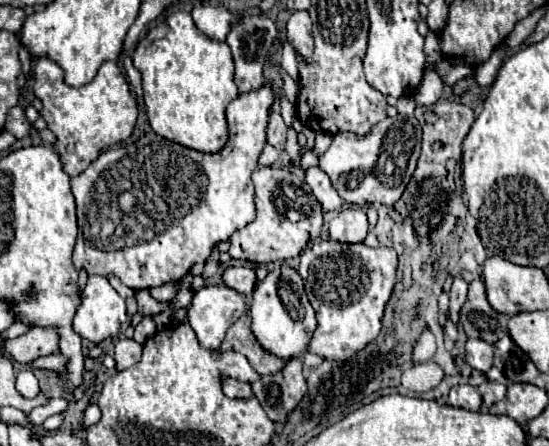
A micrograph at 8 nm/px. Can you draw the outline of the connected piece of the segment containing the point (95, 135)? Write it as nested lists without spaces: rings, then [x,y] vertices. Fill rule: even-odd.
[[[42,57],[34,67],[34,95],[42,101],[42,117],[48,129],[56,135],[56,153],[64,171],[70,177],[80,175],[92,161],[98,159],[104,147],[126,141],[136,125],[138,107],[130,95],[126,77],[114,61],[106,61],[92,83],[84,87],[68,87],[62,79],[62,69],[50,59]]]

